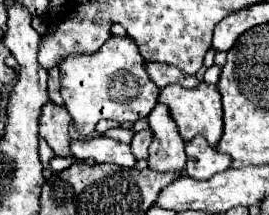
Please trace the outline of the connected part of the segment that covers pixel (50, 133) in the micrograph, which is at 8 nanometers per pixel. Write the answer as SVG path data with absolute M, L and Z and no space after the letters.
M48 103L42 109L42 119L40 119L40 135L46 139L46 143L52 147L56 157L72 157L70 151L70 139L68 139L68 129L70 129L70 115L66 109Z

